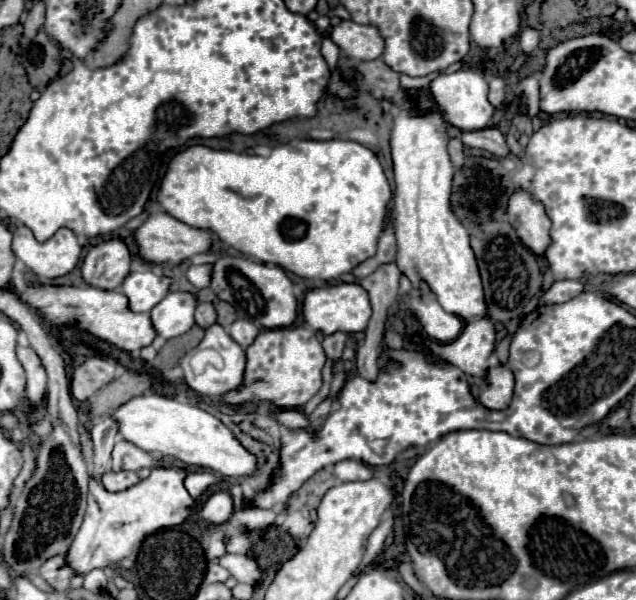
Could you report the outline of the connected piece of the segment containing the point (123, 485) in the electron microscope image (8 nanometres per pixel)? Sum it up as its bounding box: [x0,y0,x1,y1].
[101,472,139,492]

